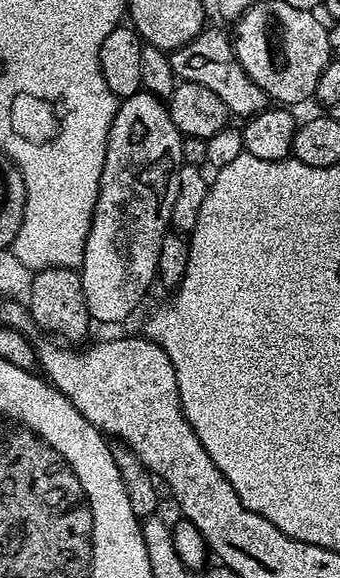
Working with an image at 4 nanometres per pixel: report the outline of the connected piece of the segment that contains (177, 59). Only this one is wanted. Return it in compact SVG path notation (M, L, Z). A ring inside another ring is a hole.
M205 26L198 34L198 38L186 42L186 46L171 53L169 62L177 81L198 82L198 86L206 86L206 90L214 90L214 94L218 94L218 98L226 102L229 113L233 117L251 118L269 107L270 101L262 86L258 86L258 82L254 82L250 74L242 70L236 51L232 48L229 33L224 33L220 28Z

